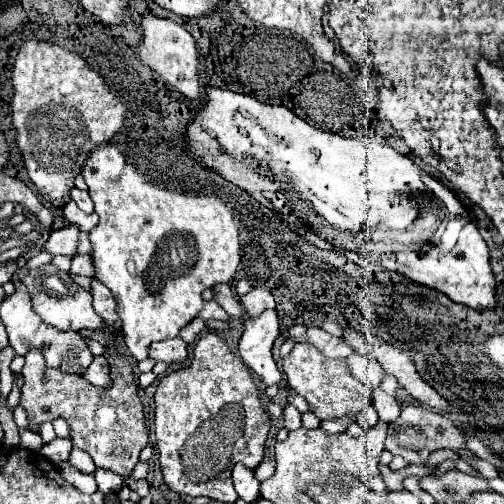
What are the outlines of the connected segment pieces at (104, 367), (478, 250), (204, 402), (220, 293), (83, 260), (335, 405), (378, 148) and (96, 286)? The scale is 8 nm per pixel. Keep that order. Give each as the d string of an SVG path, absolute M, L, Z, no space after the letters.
M95 356L89 368L83 372L83 378L91 384L105 384L109 386L109 364L103 356Z
M440 227L430 242L425 242L417 252L387 252L375 254L375 266L401 272L409 280L433 288L437 292L447 294L453 302L469 306L473 310L495 310L497 308L497 288L495 288L495 272L491 268L489 246L479 234L477 228L463 228L459 234L459 244L449 252L439 256L435 249L442 253L439 244L444 227Z
M203 332L195 342L189 366L169 372L157 384L155 440L159 464L167 486L177 494L235 502L231 470L237 462L255 468L263 460L267 428L269 414L261 404L261 392L251 370L217 332Z
M217 284L217 286L213 286L213 290L215 290L215 300L229 312L229 316L233 316L233 318L243 318L245 310L243 310L243 306L241 306L241 300L239 300L239 296L229 288L229 284Z
M75 254L73 256L73 262L71 262L71 274L85 274L85 276L93 276L95 270L93 270L93 258L91 254Z
M295 344L293 350L281 360L281 366L283 366L283 372L287 374L289 386L309 402L313 414L315 414L319 420L341 420L341 418L347 418L347 416L353 416L353 418L355 418L355 416L363 410L363 406L365 406L367 402L373 402L373 390L371 390L369 386L361 384L361 382L349 372L349 366L347 366L347 362L345 362L343 358L327 358L327 356L323 356L323 352L319 352L313 344Z
M213 86L207 88L207 94L207 106L199 110L187 128L191 154L235 186L251 192L261 204L283 212L285 218L293 214L291 196L297 194L335 230L353 234L371 226L405 230L417 220L421 200L435 204L443 210L445 222L449 220L445 204L423 184L421 178L425 172L411 158L395 152L387 144L323 132L309 126L291 110L263 104L253 96Z
M91 278L91 294L93 294L93 308L95 312L111 326L115 326L117 330L121 330L121 318L115 312L115 300L111 296L111 292L97 282L95 278Z

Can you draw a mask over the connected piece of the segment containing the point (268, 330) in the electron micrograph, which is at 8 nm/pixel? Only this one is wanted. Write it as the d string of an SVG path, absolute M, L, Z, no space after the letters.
M265 310L257 318L247 318L245 332L239 342L239 354L243 362L267 384L281 382L283 374L273 358L273 342L279 336L277 310Z

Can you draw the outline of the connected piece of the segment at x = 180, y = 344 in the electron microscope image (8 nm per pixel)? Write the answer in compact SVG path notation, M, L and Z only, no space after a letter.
M169 338L161 342L153 342L149 346L149 358L161 360L161 362L181 362L187 358L187 348L181 338Z

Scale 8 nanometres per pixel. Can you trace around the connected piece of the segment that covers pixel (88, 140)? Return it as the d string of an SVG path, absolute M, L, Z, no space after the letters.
M25 40L15 58L13 66L13 126L15 126L15 144L23 156L25 170L39 194L53 206L61 208L69 202L69 192L73 188L75 176L81 172L89 152L103 142L109 142L113 134L123 126L127 116L125 104L115 92L107 86L103 76L99 76L79 54L41 40Z

